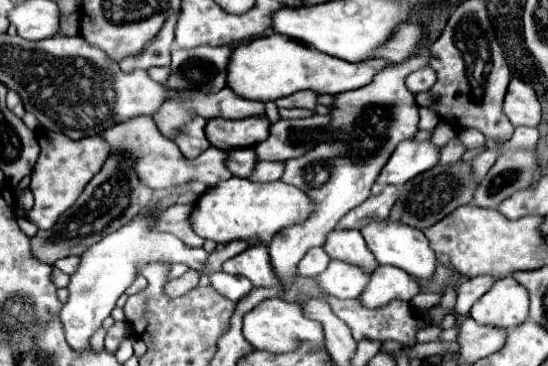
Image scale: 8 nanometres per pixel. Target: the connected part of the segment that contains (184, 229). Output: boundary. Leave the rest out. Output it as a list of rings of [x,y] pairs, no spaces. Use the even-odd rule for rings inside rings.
[[[176,204],[176,206],[170,206],[168,210],[164,210],[160,214],[160,218],[156,220],[156,228],[158,232],[168,232],[168,234],[174,234],[178,236],[186,246],[202,246],[204,240],[200,236],[196,236],[190,228],[190,222],[188,222],[188,214],[190,214],[192,206],[190,204]]]

